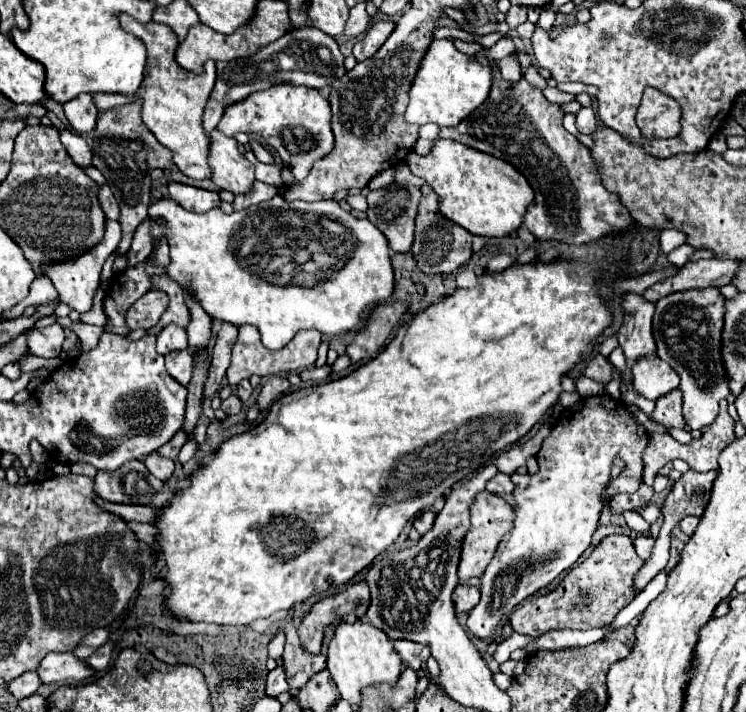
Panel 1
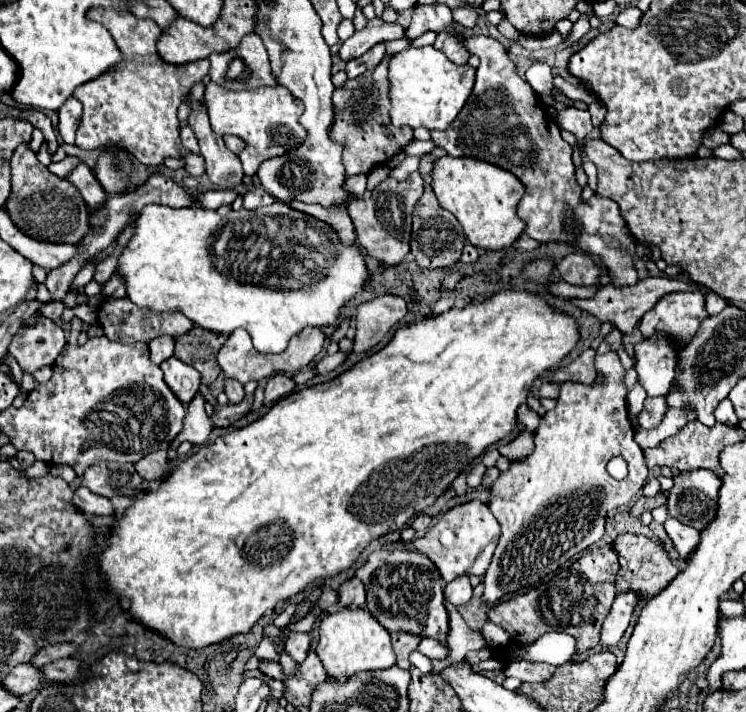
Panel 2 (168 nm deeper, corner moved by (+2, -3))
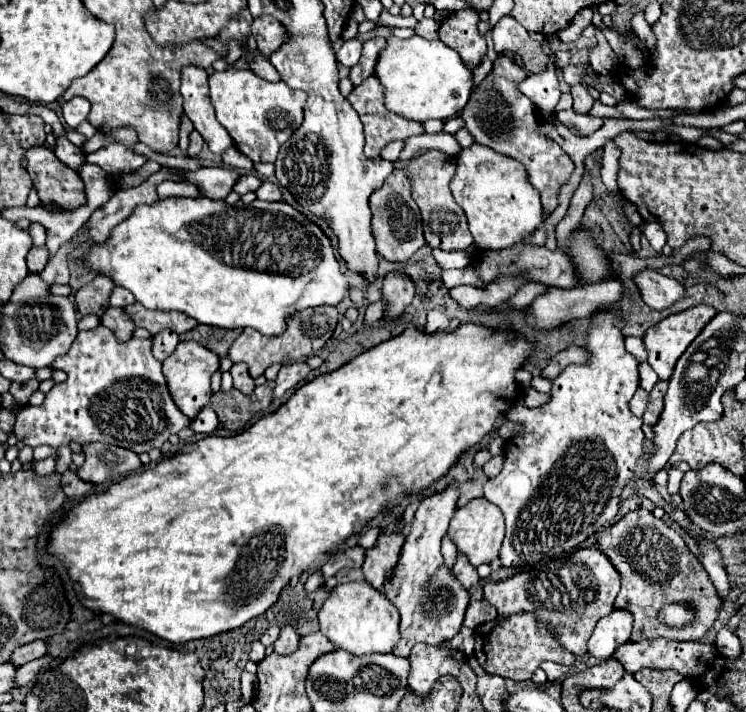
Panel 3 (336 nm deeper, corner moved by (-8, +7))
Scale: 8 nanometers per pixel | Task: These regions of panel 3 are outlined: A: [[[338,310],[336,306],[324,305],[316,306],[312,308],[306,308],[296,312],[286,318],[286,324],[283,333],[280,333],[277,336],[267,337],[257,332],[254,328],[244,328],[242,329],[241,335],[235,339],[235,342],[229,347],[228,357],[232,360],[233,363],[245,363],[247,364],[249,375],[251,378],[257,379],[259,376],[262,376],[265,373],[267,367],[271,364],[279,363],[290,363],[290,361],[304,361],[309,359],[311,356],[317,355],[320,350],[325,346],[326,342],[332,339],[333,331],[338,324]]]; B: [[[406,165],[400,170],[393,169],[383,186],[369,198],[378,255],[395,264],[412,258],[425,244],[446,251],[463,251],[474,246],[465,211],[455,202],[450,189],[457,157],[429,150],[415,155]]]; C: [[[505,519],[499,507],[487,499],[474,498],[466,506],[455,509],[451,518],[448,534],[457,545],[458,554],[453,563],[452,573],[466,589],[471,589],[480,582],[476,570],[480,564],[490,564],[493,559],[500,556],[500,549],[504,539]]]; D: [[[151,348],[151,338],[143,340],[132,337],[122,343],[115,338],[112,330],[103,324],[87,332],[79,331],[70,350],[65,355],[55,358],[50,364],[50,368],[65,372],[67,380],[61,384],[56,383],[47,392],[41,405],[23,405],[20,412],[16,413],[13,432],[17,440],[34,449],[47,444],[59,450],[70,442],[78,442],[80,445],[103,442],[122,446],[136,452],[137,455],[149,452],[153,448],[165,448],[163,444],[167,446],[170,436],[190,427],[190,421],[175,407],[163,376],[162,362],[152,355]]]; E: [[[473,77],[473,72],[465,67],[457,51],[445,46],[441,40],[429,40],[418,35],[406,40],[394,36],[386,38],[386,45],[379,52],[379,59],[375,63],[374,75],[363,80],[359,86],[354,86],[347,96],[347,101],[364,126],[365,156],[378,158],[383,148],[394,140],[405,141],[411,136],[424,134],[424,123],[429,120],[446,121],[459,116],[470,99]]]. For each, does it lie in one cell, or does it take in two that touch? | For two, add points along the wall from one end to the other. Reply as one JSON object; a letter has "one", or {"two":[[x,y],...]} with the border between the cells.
{"A":"one","B":{"two":[[403,169],[410,183],[410,195],[420,211],[422,232],[426,243]]},"C":{"two":[[458,552],[464,553],[470,563],[476,566]]},"D":"one","E":{"two":[[374,74],[382,87],[384,105],[394,113],[423,123]]}}

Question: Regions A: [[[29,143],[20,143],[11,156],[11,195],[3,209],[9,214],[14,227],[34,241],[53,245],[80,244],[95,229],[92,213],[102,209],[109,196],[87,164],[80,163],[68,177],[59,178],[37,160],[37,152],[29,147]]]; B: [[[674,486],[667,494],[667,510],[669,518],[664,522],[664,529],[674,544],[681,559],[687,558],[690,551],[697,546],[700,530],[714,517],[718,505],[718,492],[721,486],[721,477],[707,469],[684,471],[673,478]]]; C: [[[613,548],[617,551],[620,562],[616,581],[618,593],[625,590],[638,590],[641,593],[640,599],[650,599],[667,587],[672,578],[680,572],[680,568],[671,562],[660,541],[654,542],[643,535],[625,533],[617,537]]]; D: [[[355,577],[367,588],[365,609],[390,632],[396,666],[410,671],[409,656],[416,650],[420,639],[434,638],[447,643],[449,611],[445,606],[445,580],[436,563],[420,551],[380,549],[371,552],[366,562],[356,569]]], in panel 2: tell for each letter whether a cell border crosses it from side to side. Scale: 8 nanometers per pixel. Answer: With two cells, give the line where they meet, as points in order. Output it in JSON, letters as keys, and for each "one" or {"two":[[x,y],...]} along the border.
{"A":{"two":[[68,177],[80,195],[92,212]]},"B":{"two":[[669,516],[671,515],[699,531]]},"C":"one","D":{"two":[[391,635],[395,632],[403,632],[411,633],[420,638]]}}

